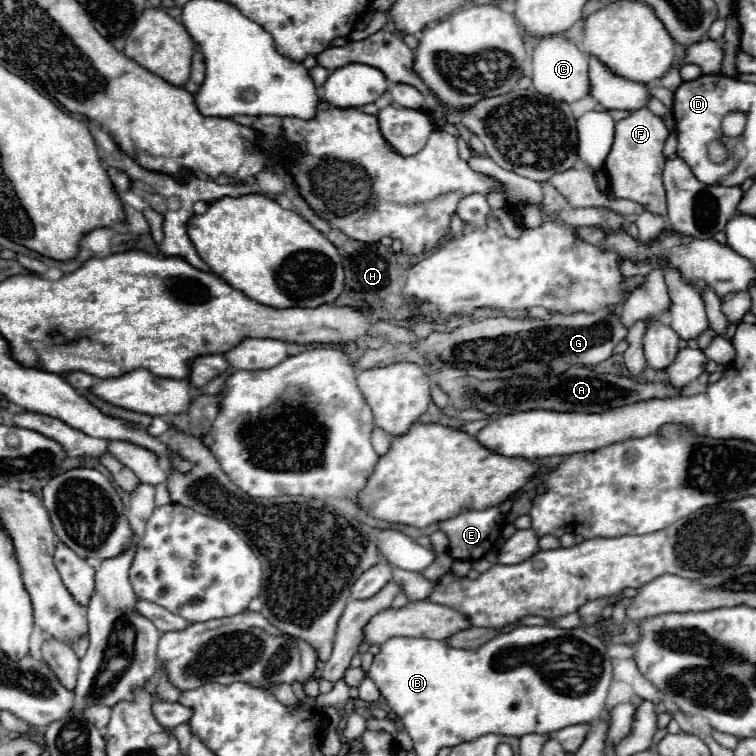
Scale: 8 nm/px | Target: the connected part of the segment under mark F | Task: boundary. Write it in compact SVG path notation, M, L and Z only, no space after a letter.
M642 107L632 111L626 119L616 123L616 135L612 149L606 157L604 171L610 177L612 195L618 199L630 199L654 215L666 217L666 189L662 185L662 167L664 167L664 143L668 139L668 129L664 121L654 115L650 109Z

